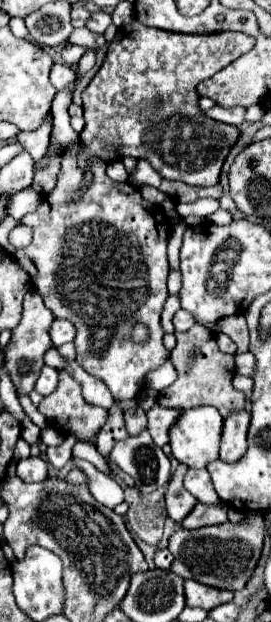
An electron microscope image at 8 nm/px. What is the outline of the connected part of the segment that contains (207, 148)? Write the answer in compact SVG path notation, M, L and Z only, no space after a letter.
M137 21L121 27L115 39L109 43L101 69L97 71L97 75L91 79L91 83L81 95L83 111L85 111L85 129L79 135L85 149L83 159L97 155L103 161L113 161L131 155L149 161L163 179L181 181L199 187L215 185L219 181L221 165L239 137L239 129L205 117L199 109L197 103L199 95L195 87L199 81L215 75L225 65L247 53L253 45L255 45L253 37L233 31L183 35L183 33L143 27Z

